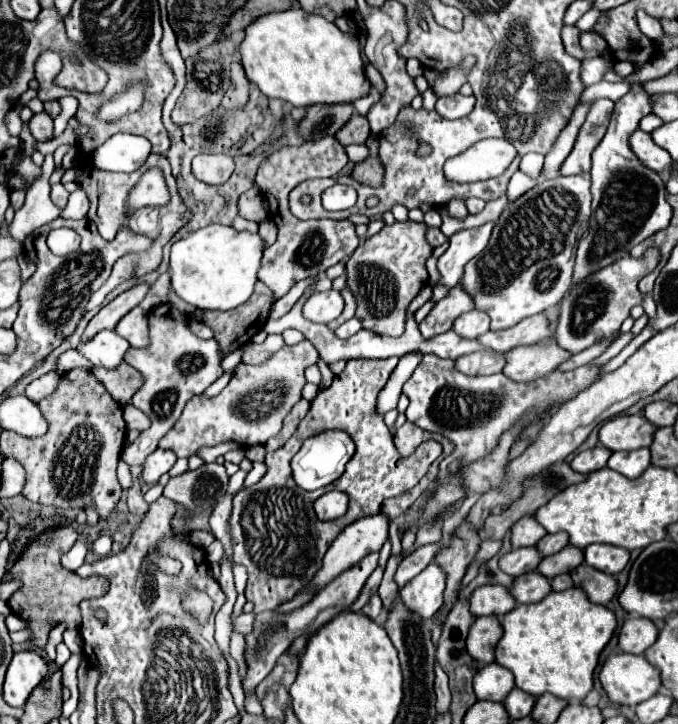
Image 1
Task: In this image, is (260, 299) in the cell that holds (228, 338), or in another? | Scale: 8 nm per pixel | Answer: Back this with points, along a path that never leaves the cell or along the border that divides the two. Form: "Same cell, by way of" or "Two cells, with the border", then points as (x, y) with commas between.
Same cell, by way of (244, 322)

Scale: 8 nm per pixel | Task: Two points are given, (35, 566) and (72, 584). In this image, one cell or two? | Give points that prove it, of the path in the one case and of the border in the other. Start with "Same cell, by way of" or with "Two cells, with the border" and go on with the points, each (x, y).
Same cell, by way of (50, 588)

